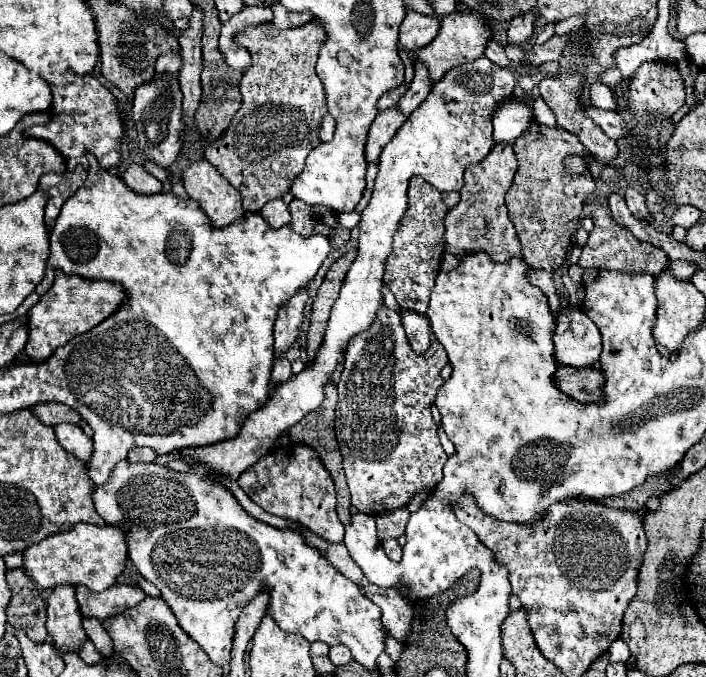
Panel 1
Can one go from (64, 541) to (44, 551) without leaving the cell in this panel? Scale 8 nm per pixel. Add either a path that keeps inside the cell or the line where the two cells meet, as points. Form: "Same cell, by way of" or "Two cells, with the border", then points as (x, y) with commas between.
Same cell, by way of (52, 541)

